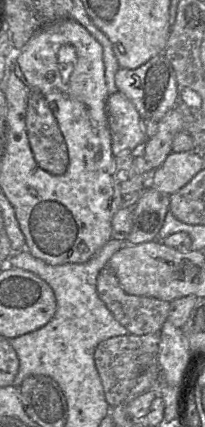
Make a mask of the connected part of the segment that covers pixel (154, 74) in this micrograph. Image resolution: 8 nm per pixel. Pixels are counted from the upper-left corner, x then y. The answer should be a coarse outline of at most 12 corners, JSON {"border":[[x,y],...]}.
{"border":[[163,55],[115,74],[118,92],[143,120],[177,104],[175,72]]}

